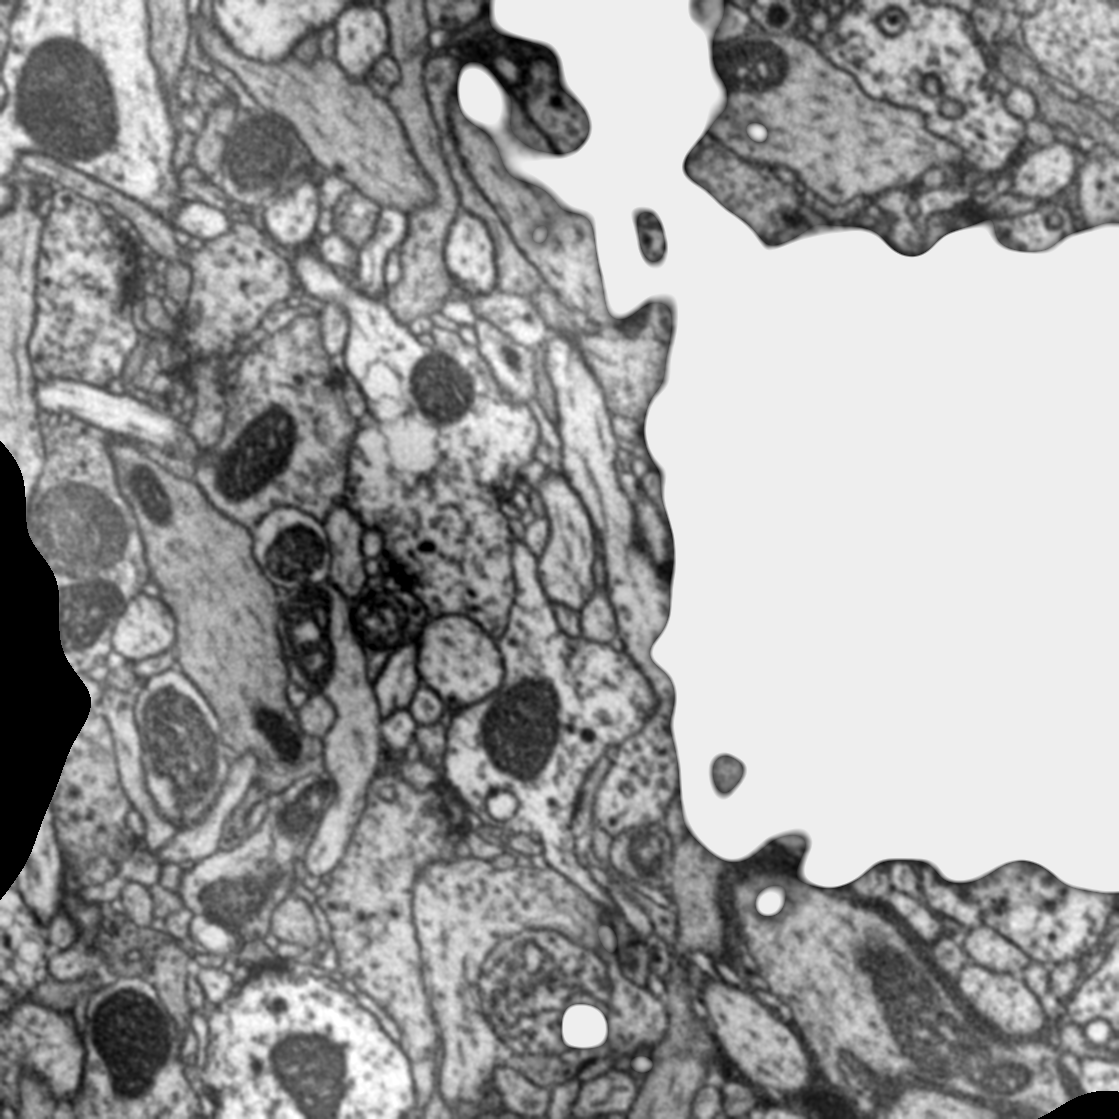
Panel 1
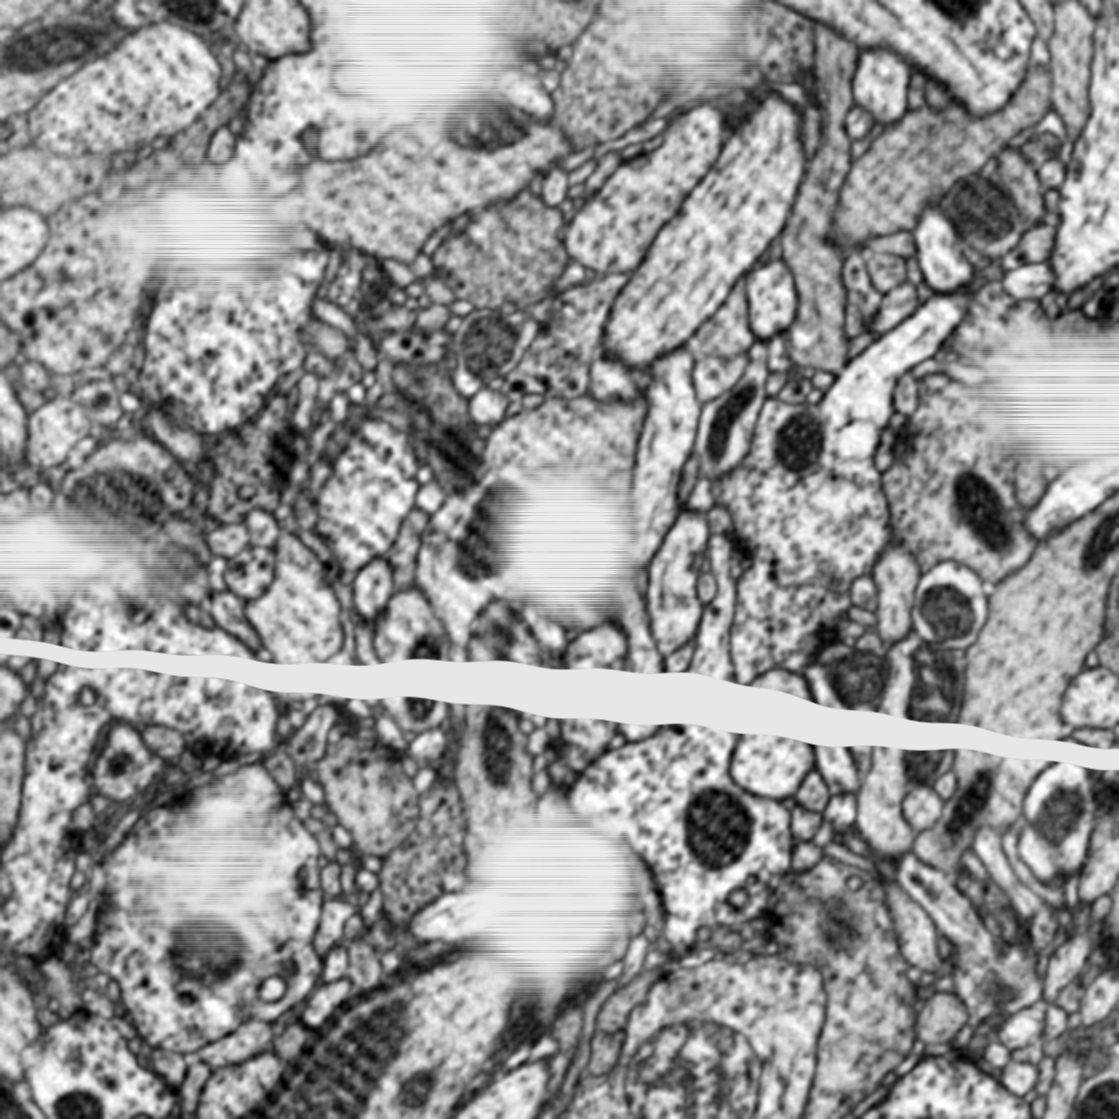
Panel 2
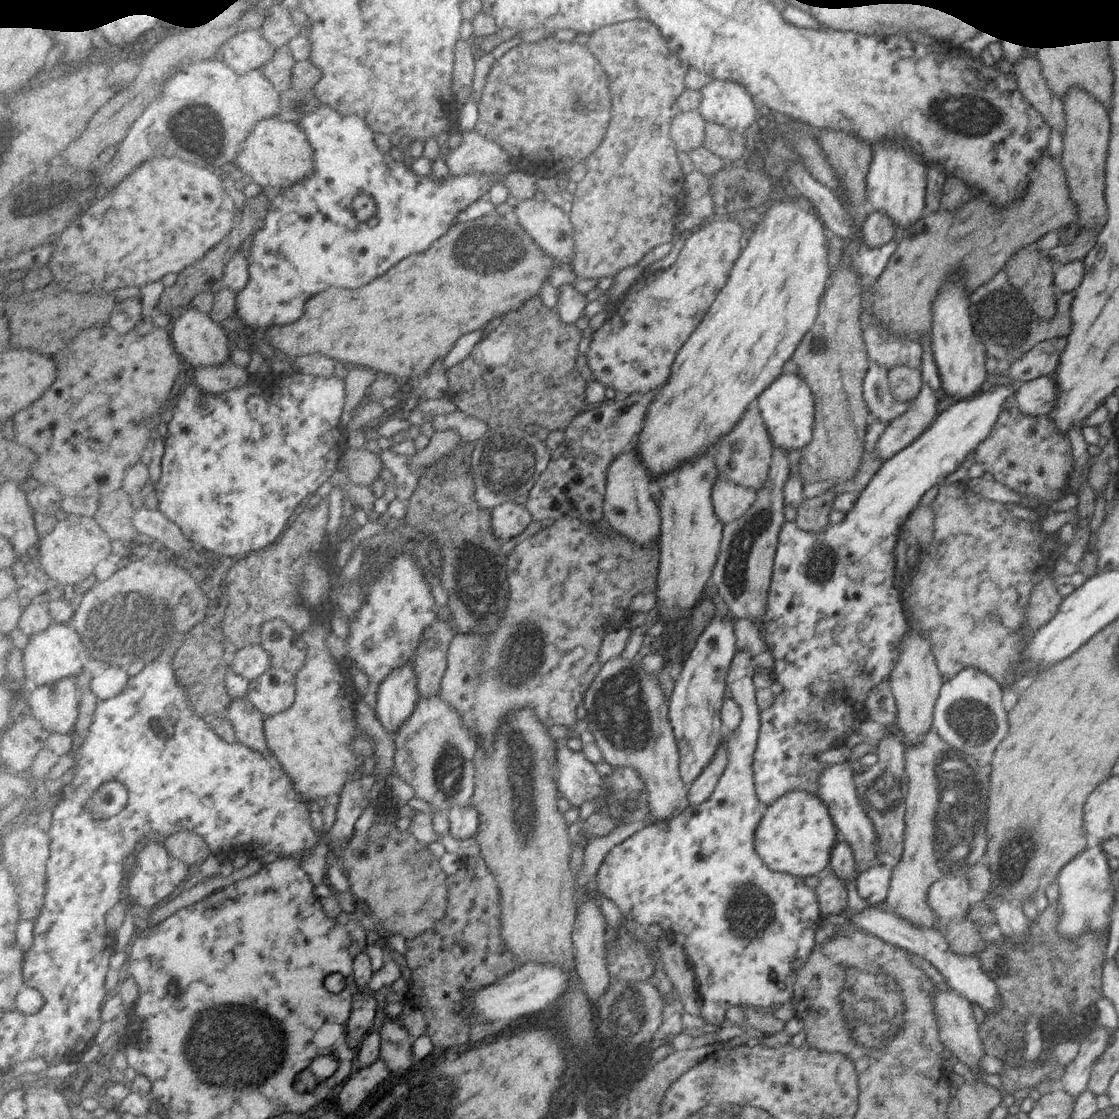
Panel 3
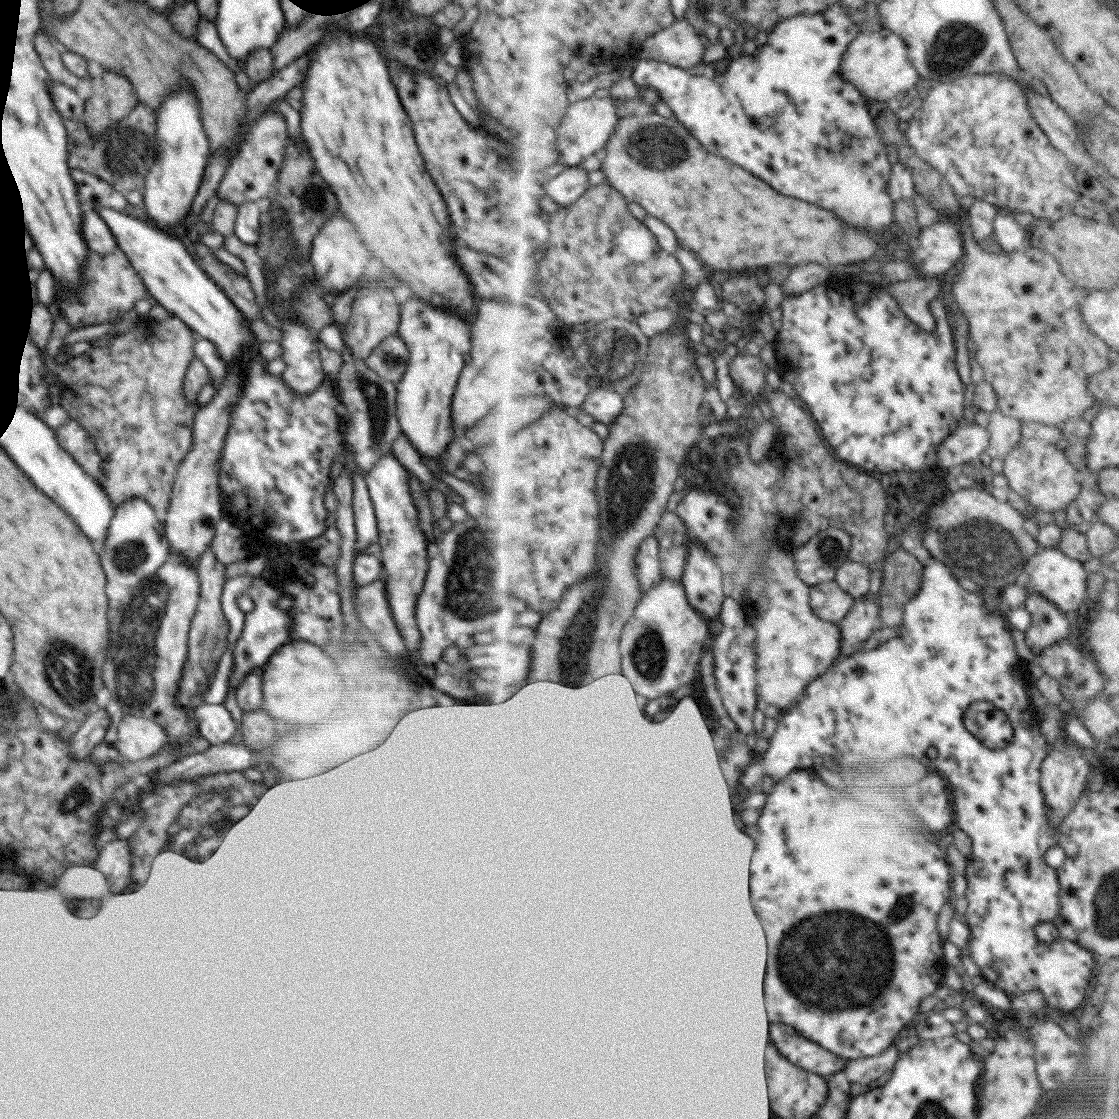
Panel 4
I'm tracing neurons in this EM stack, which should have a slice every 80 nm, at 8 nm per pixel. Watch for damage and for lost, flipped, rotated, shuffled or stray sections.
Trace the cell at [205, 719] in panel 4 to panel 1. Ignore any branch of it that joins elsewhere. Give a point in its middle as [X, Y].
[397, 730]

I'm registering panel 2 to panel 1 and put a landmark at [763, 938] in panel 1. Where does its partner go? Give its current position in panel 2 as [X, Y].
[474, 1032]

